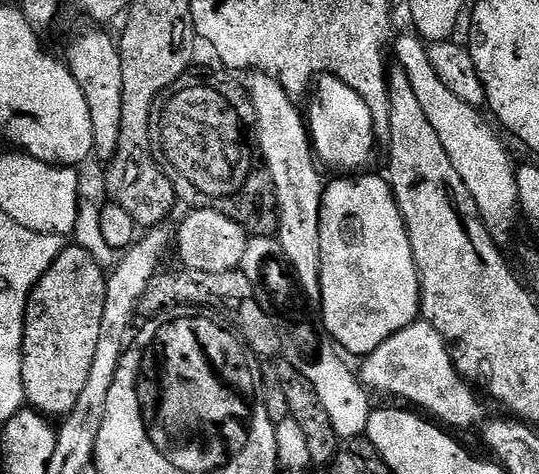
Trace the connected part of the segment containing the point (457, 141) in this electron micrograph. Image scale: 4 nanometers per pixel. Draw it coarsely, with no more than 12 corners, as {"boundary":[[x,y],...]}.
{"boundary":[[418,35],[395,44],[490,236],[521,214],[517,164],[480,109],[437,78]]}

